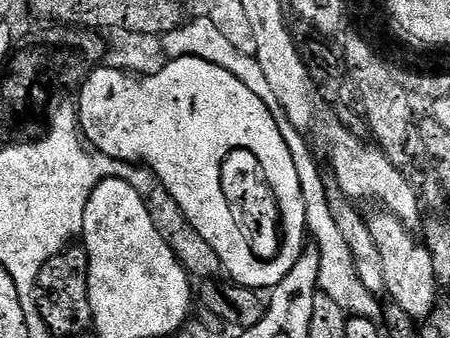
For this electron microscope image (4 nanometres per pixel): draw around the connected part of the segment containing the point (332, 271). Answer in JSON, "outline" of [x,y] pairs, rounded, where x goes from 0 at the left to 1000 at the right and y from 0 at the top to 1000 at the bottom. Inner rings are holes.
{"outline":[[[447,47],[427,65],[424,59],[416,62],[398,83],[367,98],[358,115],[364,160],[376,175],[422,166],[473,183],[478,192],[493,195],[493,207],[511,207],[511,219],[520,219],[520,231],[529,231],[529,243],[538,243],[538,254],[549,254],[569,287],[582,290],[582,302],[602,325],[616,373],[622,376],[622,393],[631,411],[629,426],[644,432],[644,467],[653,467],[653,503],[662,503],[662,538],[671,550],[671,586],[680,609],[676,642],[684,648],[684,686],[691,707],[696,698],[704,728],[711,731],[711,796],[704,799],[702,817],[698,814],[709,861],[742,882],[742,893],[751,893],[751,905],[760,905],[760,917],[771,923],[776,938],[802,935],[809,944],[833,950],[847,932],[847,891],[836,870],[822,867],[804,840],[796,799],[789,793],[787,751],[780,749],[778,728],[769,722],[762,692],[751,680],[749,660],[742,657],[736,630],[742,609],[727,586],[724,521],[711,512],[711,485],[684,432],[687,405],[662,388],[631,340],[627,314],[618,314],[618,287],[598,251],[582,195],[573,195],[567,163],[560,154],[529,148],[529,136],[518,136],[493,104],[493,89],[484,86],[473,59],[460,47]]]}

